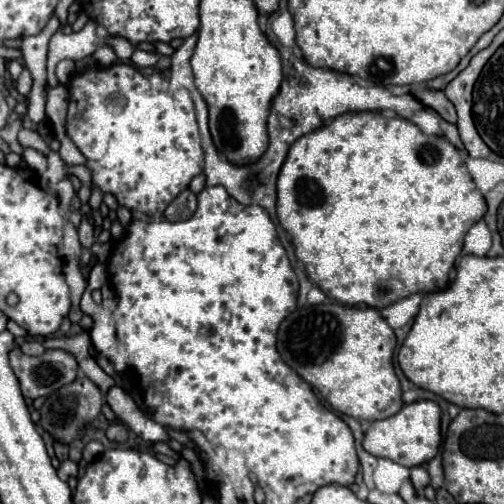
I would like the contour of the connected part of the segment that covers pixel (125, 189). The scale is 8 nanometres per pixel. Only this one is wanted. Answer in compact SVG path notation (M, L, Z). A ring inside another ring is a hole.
M115 63L111 67L89 67L85 71L77 71L71 77L67 133L87 159L87 167L91 169L91 187L99 187L103 193L111 193L121 207L127 207L129 211L141 211L145 215L163 215L167 205L185 187L189 187L195 175L201 173L205 157L189 91L153 91L147 77L127 63Z

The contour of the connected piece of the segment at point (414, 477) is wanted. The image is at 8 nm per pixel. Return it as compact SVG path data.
M413 467L411 469L411 483L415 485L417 491L423 491L423 487L429 483L429 473L425 471L425 467Z

